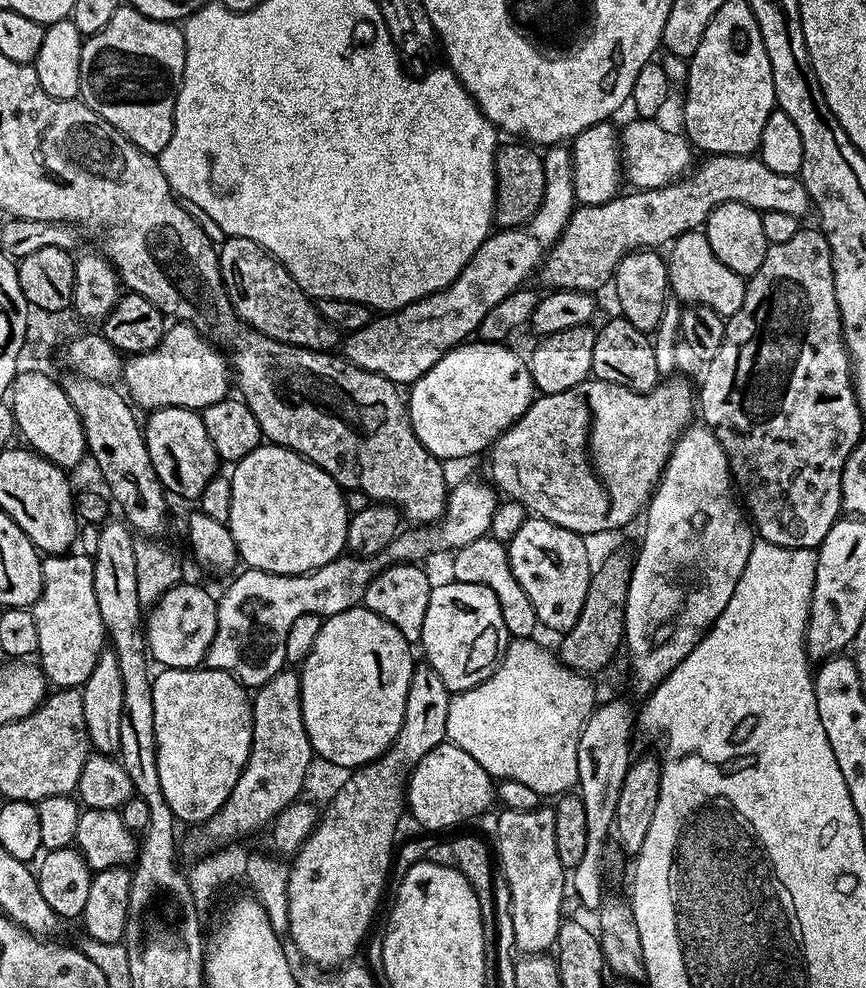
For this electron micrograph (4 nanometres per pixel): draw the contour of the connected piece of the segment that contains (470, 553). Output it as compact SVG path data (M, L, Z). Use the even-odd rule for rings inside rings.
M490 535L478 538L466 546L455 549L452 556L451 579L467 584L481 584L490 590L494 590L494 598L498 598L498 606L502 610L502 622L506 622L506 630L509 637L535 637L538 631L538 623L535 608L526 590L518 584L507 560L507 547Z

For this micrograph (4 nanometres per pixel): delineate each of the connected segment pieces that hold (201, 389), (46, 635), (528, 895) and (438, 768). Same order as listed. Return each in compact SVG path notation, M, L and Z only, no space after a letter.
M176 322L165 331L162 342L154 346L154 350L137 356L129 355L123 361L122 384L131 403L136 406L141 404L144 410L157 408L203 410L229 395L230 364L198 328L192 324Z
M48 554L40 561L44 588L31 610L38 626L38 663L49 685L80 688L106 648L102 617L94 596L93 557Z
M539 806L530 810L516 810L507 809L502 811L500 817L496 820L496 844L494 840L494 852L498 857L498 868L504 871L504 880L508 883L508 912L512 915L512 940L521 949L519 950L524 954L544 954L555 945L558 938L558 930L562 923L562 915L560 911L564 908L564 888L566 892L566 869L562 866L562 862L558 862L558 846L554 842L554 814L552 808L546 806Z
M445 742L434 746L412 767L406 785L406 808L429 833L440 834L443 828L464 824L480 816L494 803L494 780L474 758L458 747Z

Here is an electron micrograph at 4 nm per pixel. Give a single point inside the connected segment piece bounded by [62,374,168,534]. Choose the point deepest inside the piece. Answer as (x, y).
(115, 439)

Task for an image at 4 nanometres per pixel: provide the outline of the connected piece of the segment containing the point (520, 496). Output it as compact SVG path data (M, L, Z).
M674 376L663 381L648 393L636 393L632 390L627 390L624 386L618 386L617 383L589 378L579 383L578 386L559 391L558 394L542 394L535 397L531 406L527 408L526 413L522 414L522 418L508 427L495 440L488 451L488 458L490 458L488 466L491 476L489 479L493 487L507 499L518 501L524 508L528 509L531 515L546 519L546 521L550 521L552 524L556 524L556 526L562 526L562 528L578 533L585 538L591 538L594 534L610 532L628 525L639 511L641 513L647 507L647 503L660 481L660 476L664 472L665 464L669 460L669 455L677 437L681 435L685 428L689 427L693 419L691 416L694 416L696 406L693 385L691 388L684 379L678 377Z

